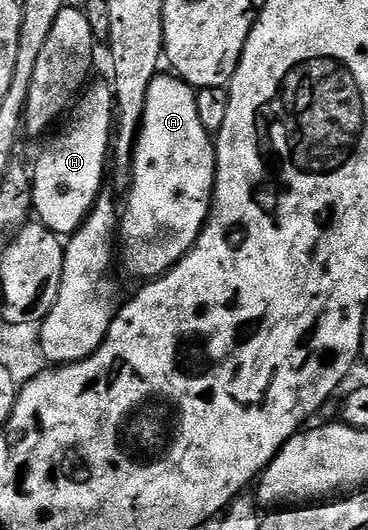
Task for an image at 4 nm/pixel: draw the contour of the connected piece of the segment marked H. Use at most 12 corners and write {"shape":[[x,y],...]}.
{"shape":[[113,87],[83,91],[31,171],[35,217],[76,233],[105,185]]}

